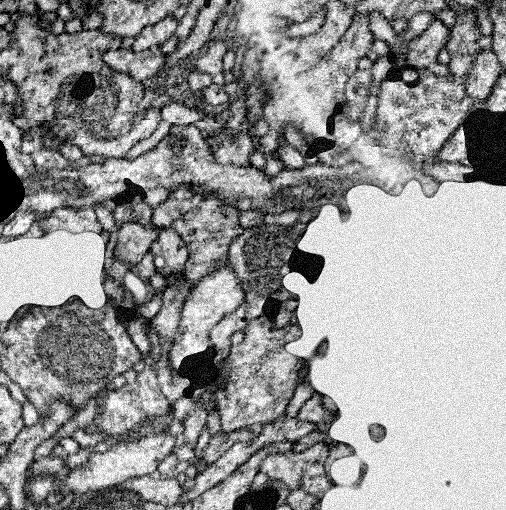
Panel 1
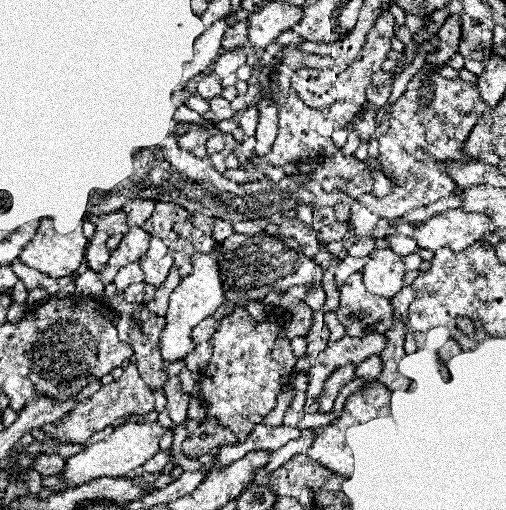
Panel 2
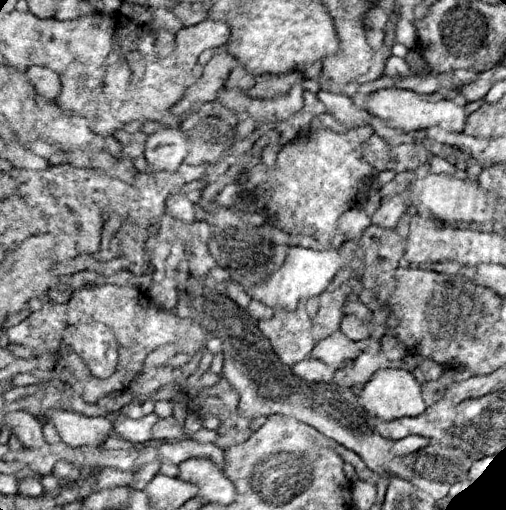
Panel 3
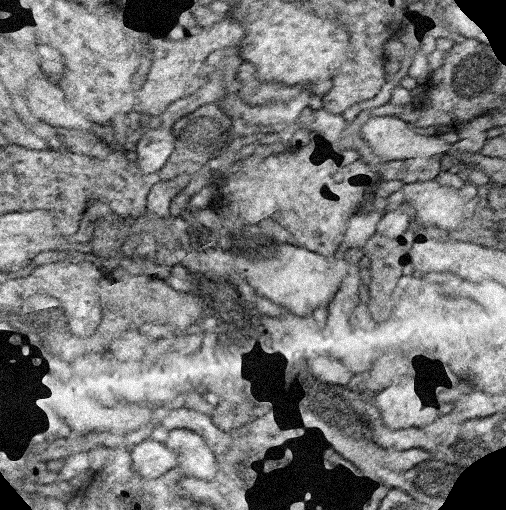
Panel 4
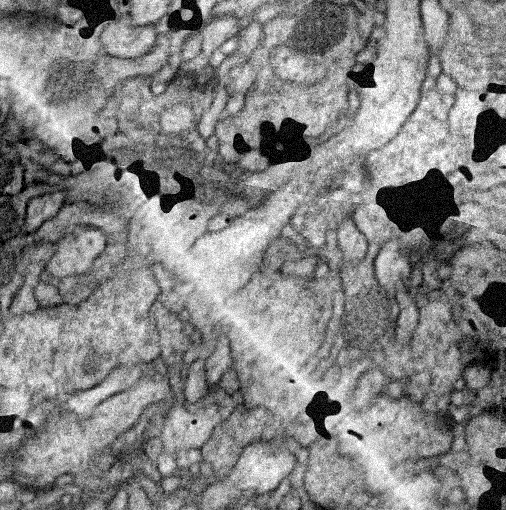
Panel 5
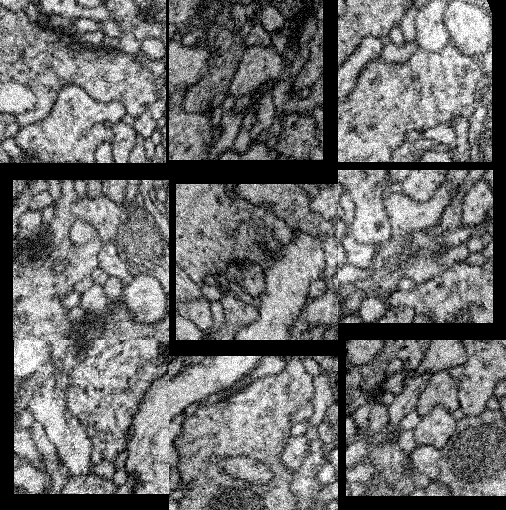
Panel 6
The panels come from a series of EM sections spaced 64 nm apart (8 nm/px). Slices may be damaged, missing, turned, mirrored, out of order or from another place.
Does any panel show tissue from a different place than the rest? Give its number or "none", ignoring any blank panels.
none

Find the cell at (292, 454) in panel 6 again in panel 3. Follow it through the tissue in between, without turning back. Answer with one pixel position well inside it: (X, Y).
(148, 381)

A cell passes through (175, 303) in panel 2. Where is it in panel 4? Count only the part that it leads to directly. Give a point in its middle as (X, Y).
(298, 277)

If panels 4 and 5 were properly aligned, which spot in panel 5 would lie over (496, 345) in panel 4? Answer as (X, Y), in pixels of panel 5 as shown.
(56, 351)

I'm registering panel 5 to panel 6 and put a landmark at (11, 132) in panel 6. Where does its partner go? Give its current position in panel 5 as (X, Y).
(447, 456)

